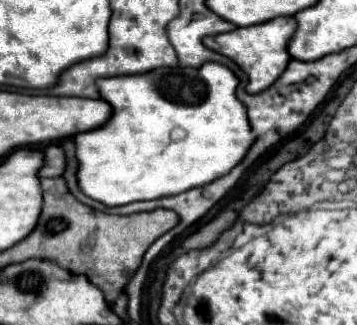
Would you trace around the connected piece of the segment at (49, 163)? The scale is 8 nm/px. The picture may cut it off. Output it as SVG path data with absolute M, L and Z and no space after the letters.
M45 146L43 150L43 166L39 168L39 176L61 176L63 168L65 168L65 156L63 150L59 146Z

